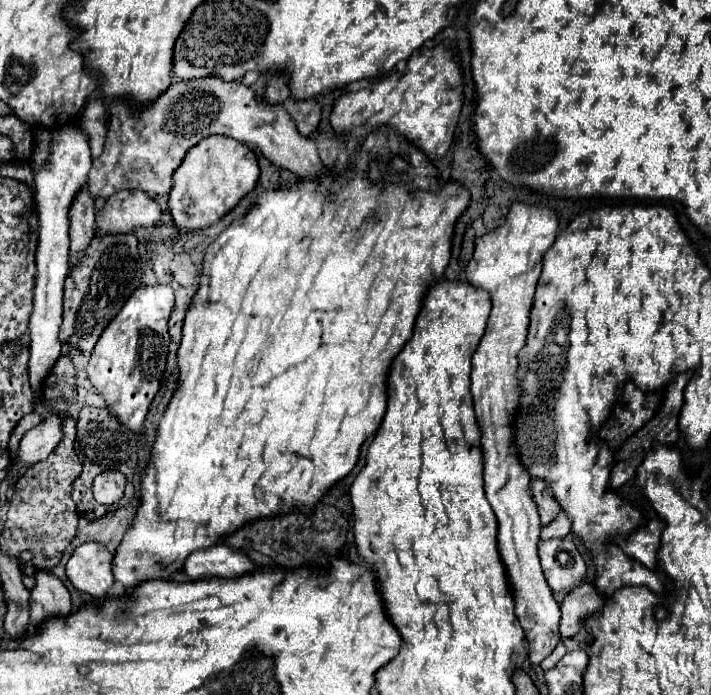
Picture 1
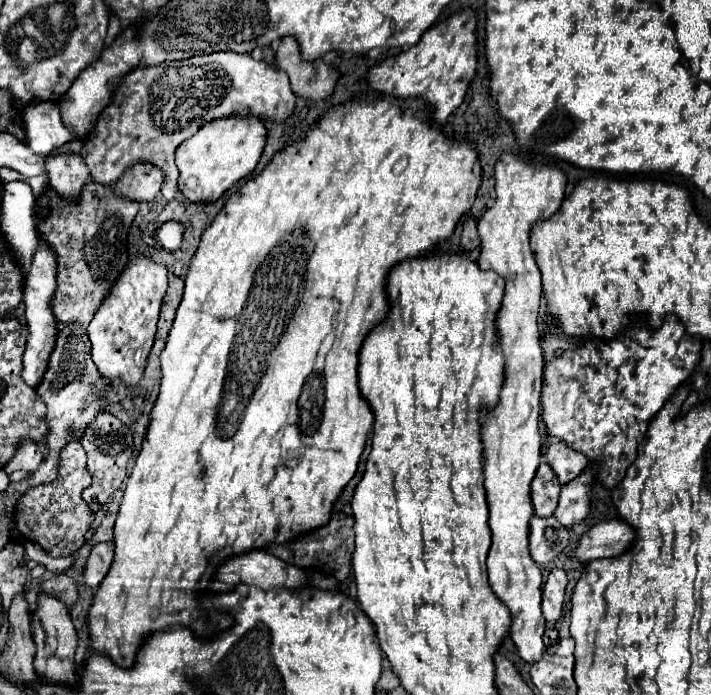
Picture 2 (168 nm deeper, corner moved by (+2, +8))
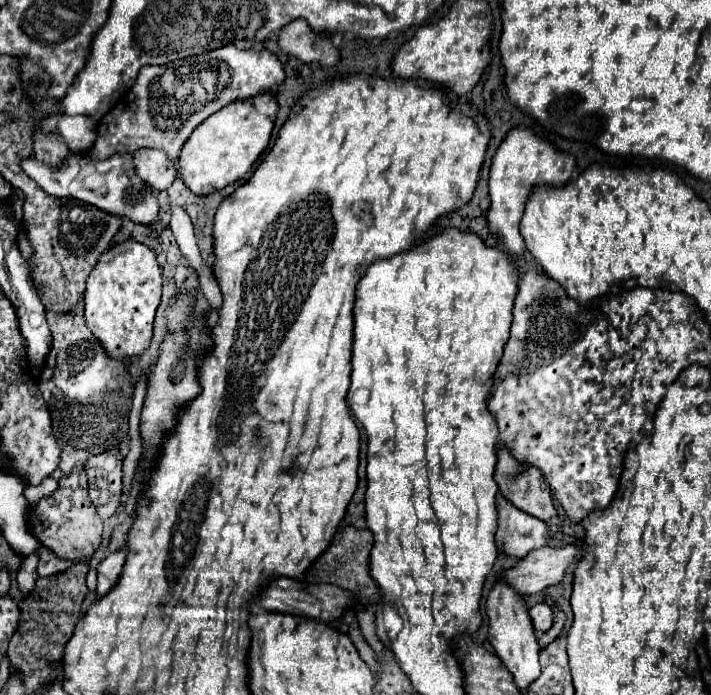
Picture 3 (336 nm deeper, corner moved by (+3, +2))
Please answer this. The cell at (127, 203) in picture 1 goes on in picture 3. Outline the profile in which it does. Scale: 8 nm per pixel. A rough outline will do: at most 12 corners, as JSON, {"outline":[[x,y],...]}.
{"outline":[[156,148],[134,152],[138,176],[154,190],[168,188],[176,164]]}

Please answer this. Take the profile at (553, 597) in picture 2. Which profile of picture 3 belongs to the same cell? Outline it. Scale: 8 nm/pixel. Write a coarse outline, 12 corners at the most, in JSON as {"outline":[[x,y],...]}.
{"outline":[[536,604],[528,610],[536,632],[552,626],[550,606]]}

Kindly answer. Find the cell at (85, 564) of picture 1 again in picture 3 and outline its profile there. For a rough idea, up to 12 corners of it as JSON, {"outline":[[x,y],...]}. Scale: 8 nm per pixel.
{"outline":[[112,552],[98,568],[98,596],[118,582],[126,552]]}

